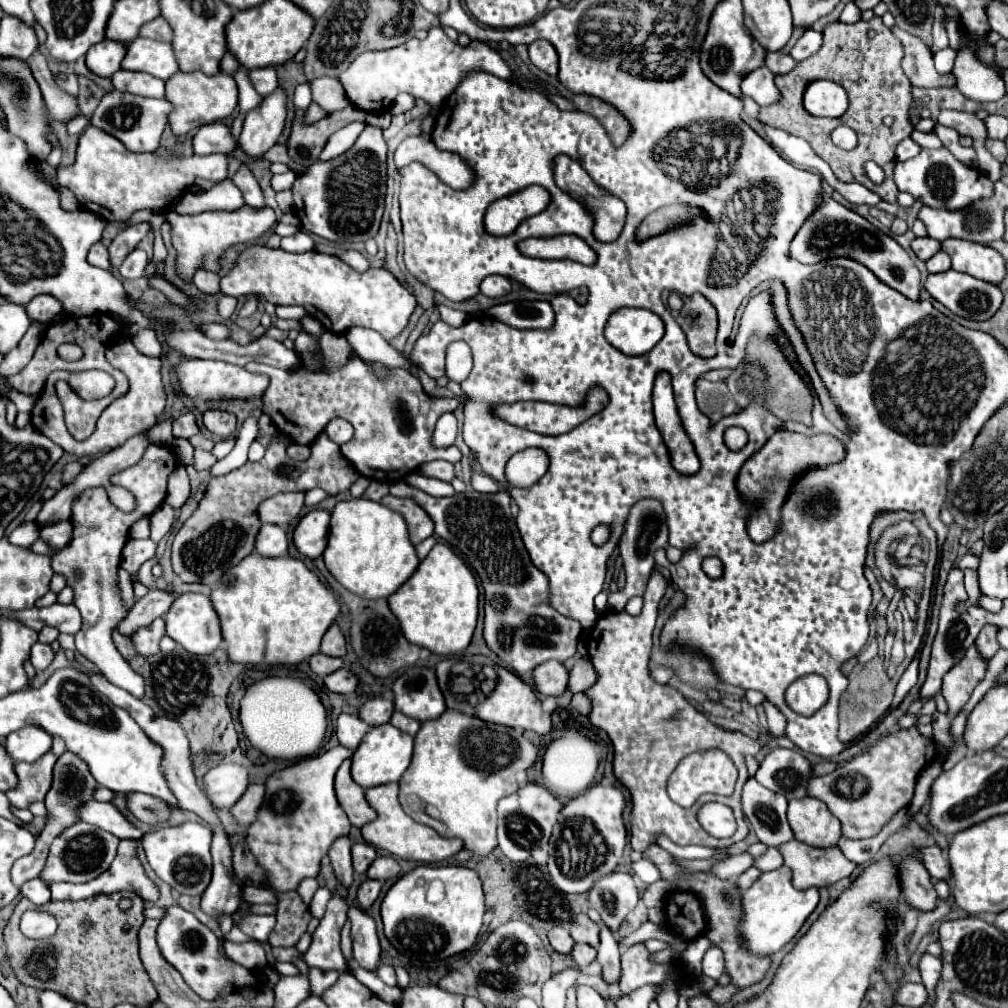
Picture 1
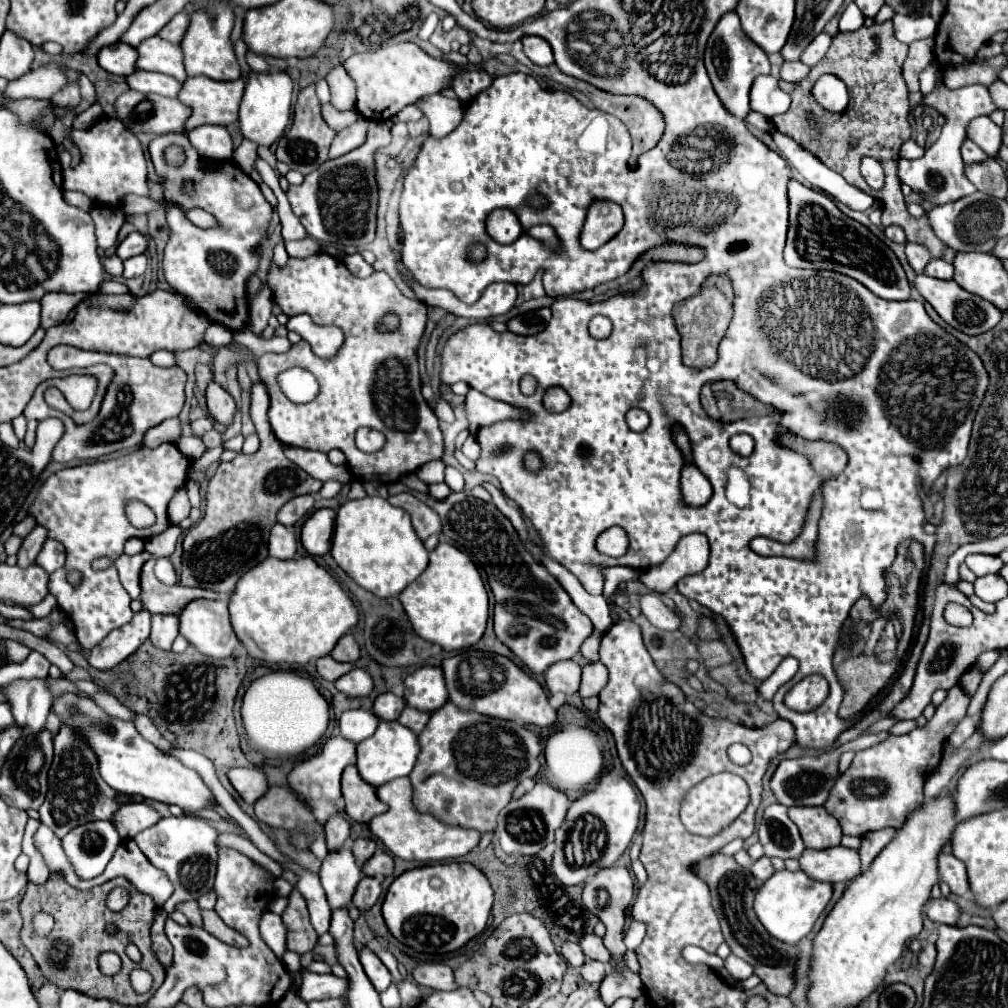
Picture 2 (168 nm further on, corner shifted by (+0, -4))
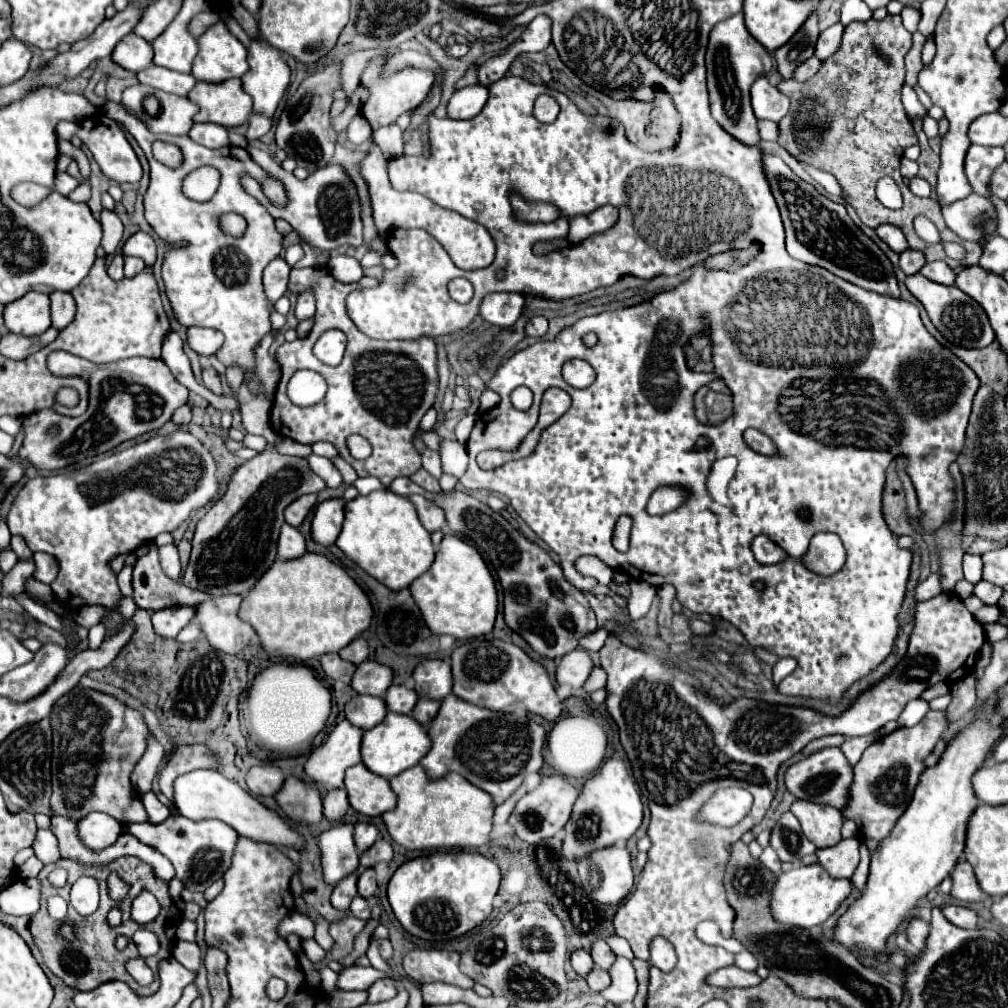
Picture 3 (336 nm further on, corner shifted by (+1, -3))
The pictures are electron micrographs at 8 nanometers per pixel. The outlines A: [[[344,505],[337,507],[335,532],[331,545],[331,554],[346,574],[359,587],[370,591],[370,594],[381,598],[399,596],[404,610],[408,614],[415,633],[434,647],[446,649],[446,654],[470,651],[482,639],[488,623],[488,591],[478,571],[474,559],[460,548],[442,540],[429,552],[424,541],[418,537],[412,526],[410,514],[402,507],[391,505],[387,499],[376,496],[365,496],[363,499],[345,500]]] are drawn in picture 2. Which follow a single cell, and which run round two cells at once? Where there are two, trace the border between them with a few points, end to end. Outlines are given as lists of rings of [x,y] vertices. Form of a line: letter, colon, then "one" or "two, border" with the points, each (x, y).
A: two, border (429, 552), (428, 563), (423, 571), (399, 596)

